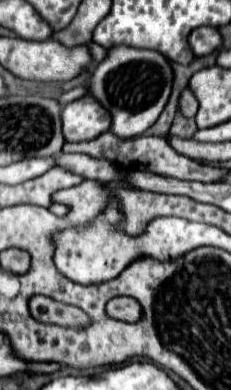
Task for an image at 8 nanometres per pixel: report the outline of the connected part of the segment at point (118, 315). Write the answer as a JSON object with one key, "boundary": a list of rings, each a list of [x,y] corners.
{"boundary":[[[119,296],[107,302],[105,306],[105,314],[113,320],[121,320],[121,322],[137,322],[141,318],[141,306],[139,302],[135,302],[133,298],[127,296]]]}

